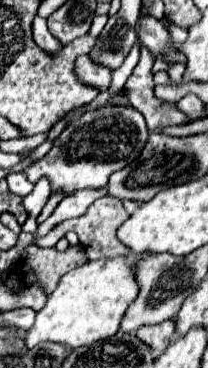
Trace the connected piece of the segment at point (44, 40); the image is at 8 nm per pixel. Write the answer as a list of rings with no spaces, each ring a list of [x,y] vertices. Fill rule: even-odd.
[[[34,17],[34,21],[32,21],[32,37],[34,37],[34,41],[36,41],[36,45],[38,47],[42,47],[46,53],[56,53],[62,45],[60,45],[60,41],[48,31],[48,27],[46,27],[46,19],[42,19],[42,17]]]

